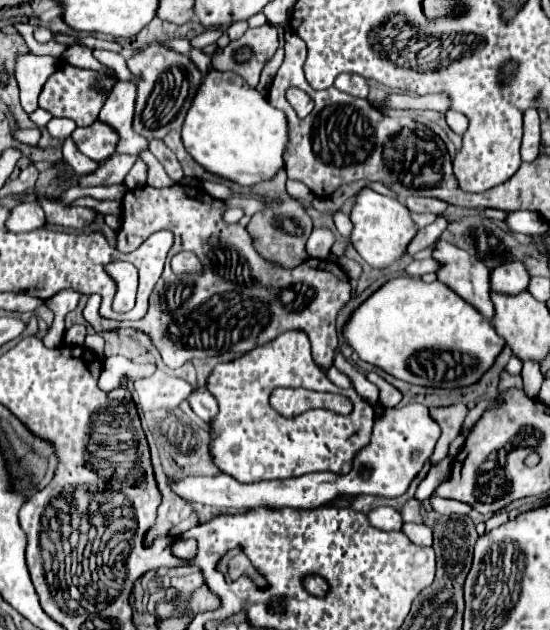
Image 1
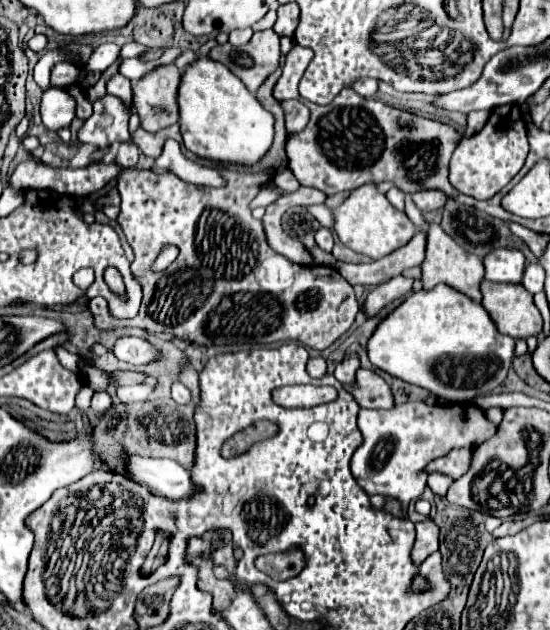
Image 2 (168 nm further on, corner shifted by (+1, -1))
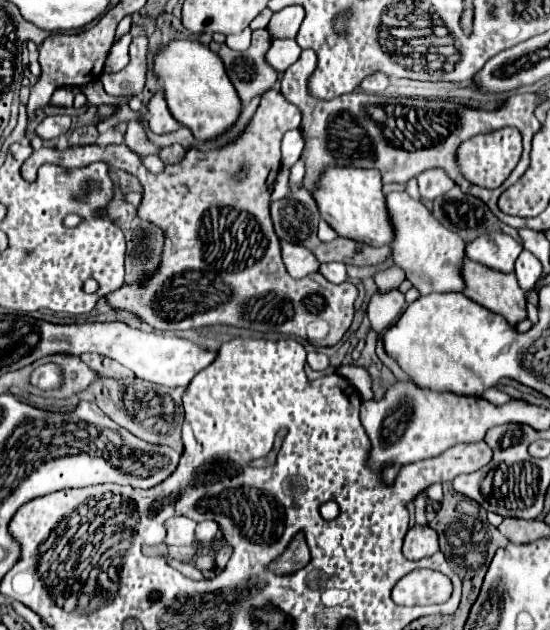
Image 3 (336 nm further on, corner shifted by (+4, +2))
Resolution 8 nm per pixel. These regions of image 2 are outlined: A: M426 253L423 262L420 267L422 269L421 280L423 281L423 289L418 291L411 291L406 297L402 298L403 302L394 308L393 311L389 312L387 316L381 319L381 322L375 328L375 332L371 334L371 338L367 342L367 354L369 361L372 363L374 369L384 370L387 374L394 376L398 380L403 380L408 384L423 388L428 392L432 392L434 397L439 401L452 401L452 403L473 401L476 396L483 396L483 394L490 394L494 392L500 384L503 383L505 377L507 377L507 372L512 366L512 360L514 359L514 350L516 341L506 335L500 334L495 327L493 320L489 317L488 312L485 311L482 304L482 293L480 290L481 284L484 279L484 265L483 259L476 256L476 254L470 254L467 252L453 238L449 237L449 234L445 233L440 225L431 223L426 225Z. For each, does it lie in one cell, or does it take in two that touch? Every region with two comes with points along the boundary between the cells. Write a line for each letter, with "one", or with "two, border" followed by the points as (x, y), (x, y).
A: two, border (423, 289), (429, 289), (437, 283), (446, 283), (479, 303)

